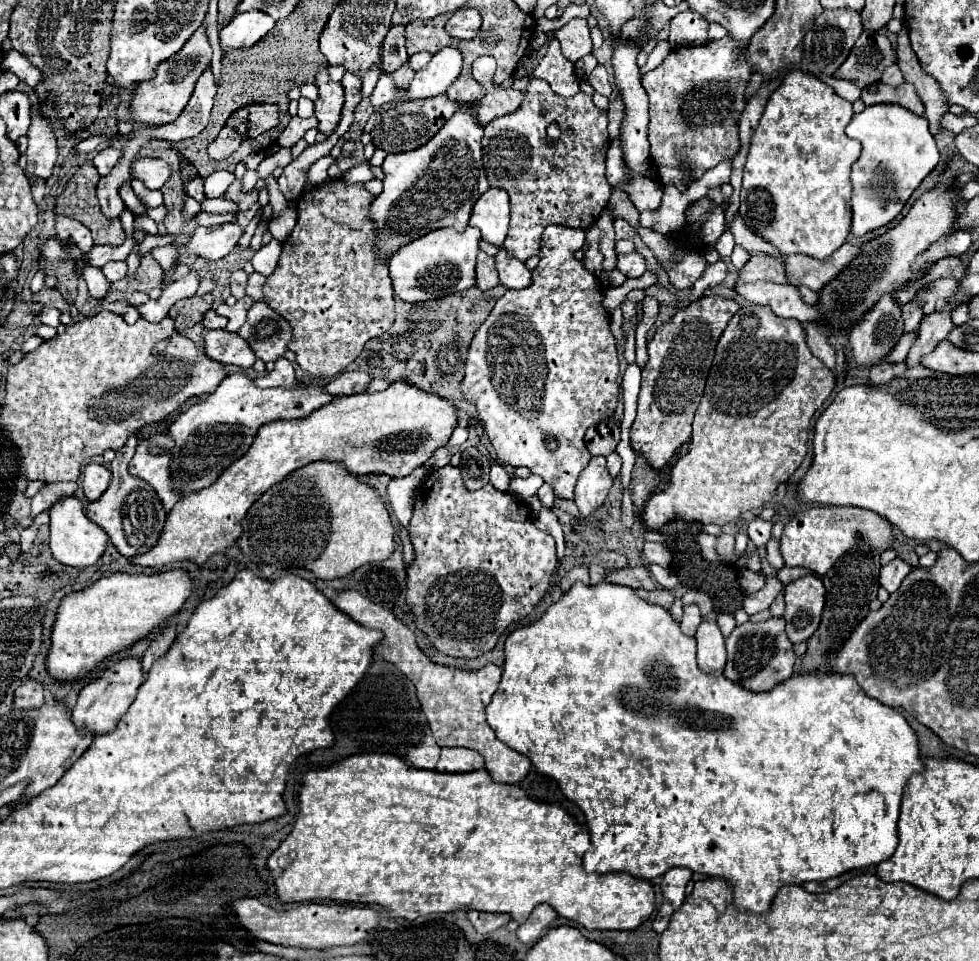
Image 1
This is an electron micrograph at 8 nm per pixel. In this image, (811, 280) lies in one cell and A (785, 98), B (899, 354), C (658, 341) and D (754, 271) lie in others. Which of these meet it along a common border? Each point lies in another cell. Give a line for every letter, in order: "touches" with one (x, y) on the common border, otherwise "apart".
A: touches (815, 257)
B: apart
C: apart
D: touches (784, 274)

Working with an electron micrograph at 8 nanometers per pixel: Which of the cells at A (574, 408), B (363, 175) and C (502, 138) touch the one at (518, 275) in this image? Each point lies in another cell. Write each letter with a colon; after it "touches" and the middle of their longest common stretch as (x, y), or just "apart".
A: touches (523, 287)
B: apart
C: touches (512, 255)

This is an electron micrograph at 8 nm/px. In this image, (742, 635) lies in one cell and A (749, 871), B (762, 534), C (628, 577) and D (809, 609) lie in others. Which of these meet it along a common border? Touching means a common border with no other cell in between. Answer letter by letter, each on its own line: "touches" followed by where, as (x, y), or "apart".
A: touches (754, 690)
B: apart
C: apart
D: touches (786, 632)

